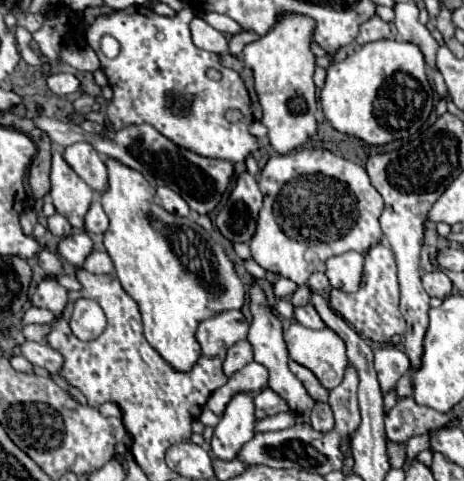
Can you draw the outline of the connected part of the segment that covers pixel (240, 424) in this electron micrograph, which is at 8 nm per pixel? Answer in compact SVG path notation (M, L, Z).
M241 391L233 395L233 399L227 403L221 421L215 427L211 441L213 455L225 461L235 459L239 445L243 445L243 441L249 441L255 435L253 427L255 427L253 393Z

